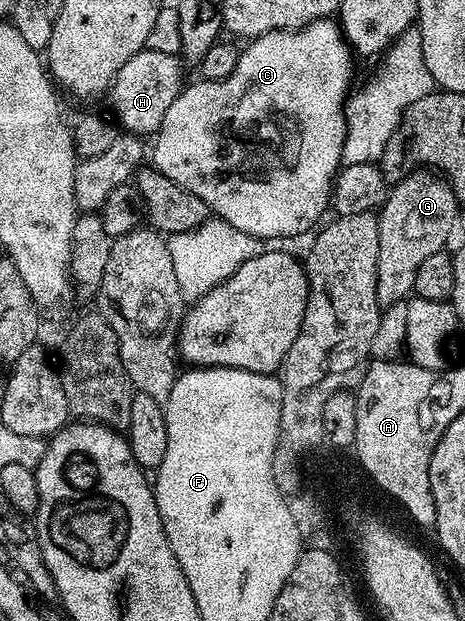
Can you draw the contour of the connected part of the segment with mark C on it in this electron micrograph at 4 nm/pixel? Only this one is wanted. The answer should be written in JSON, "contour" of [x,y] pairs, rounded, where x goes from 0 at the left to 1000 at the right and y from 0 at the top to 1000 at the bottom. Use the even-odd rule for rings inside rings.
{"contour":[[[699,29],[667,35],[656,45],[630,45],[628,50],[598,48],[574,52],[561,58],[535,63],[533,72],[523,72],[512,106],[503,106],[503,119],[495,126],[475,129],[432,127],[430,135],[406,134],[389,140],[383,158],[366,164],[366,177],[357,177],[357,190],[348,190],[348,203],[331,216],[335,233],[323,238],[323,264],[366,287],[391,306],[417,312],[434,325],[443,325],[449,343],[462,345],[471,353],[482,354],[499,366],[508,366],[529,377],[546,378],[553,385],[583,390],[602,386],[609,380],[637,380],[660,367],[677,369],[690,359],[688,346],[708,340],[714,320],[714,300],[723,288],[725,277],[735,269],[735,235],[744,222],[744,163],[751,159],[748,140],[757,135],[757,97],[761,85],[740,63],[729,37],[720,31]]]}

